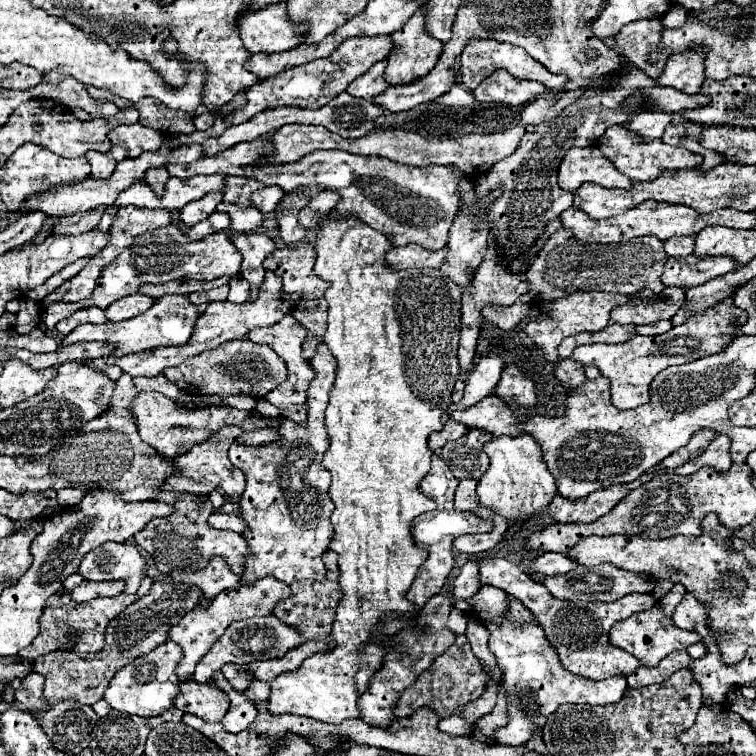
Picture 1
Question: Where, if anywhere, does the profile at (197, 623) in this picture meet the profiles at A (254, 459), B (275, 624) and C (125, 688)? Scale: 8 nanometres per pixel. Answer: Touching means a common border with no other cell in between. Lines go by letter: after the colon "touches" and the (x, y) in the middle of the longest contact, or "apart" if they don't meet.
A: touches (263, 577)
B: touches (222, 634)
C: touches (181, 656)

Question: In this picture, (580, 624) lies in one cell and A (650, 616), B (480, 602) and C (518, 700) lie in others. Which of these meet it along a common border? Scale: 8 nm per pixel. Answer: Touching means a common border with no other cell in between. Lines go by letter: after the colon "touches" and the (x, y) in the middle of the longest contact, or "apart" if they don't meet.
A: touches (625, 619)
B: touches (496, 587)
C: touches (556, 649)

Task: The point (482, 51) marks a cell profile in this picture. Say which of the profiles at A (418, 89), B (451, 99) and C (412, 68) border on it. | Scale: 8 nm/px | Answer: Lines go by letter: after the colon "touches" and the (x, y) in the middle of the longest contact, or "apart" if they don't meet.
A: touches (459, 59)
B: touches (463, 84)
C: apart

